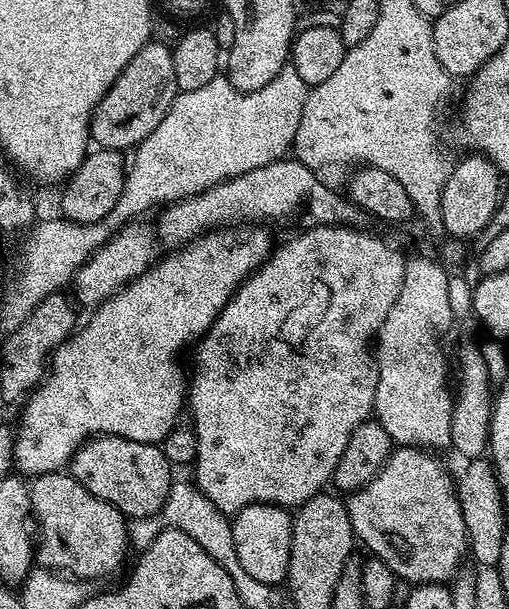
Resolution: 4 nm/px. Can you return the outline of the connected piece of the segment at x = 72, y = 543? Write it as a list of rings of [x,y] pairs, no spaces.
[[[66,472],[37,475],[29,483],[30,499],[34,505],[34,517],[40,531],[40,541],[36,546],[36,558],[43,567],[72,579],[89,580],[88,578],[110,578],[126,562],[126,553],[131,553],[128,519],[112,504],[92,496]]]

